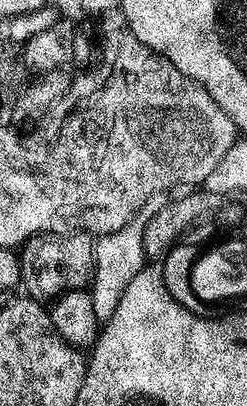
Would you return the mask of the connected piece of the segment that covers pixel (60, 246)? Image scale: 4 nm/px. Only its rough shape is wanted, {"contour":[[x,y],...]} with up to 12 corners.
{"contour":[[46,232],[18,252],[20,283],[52,302],[92,283],[94,240]]}

